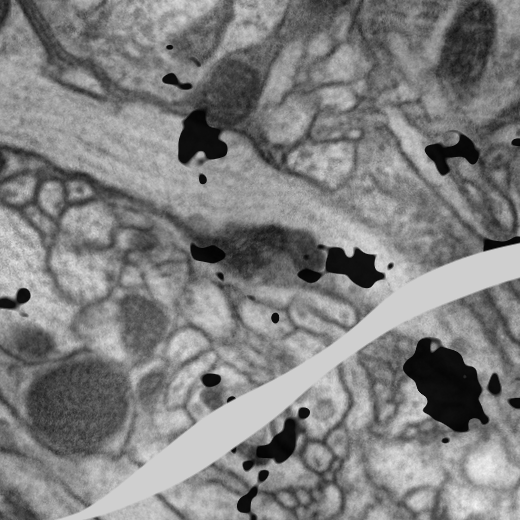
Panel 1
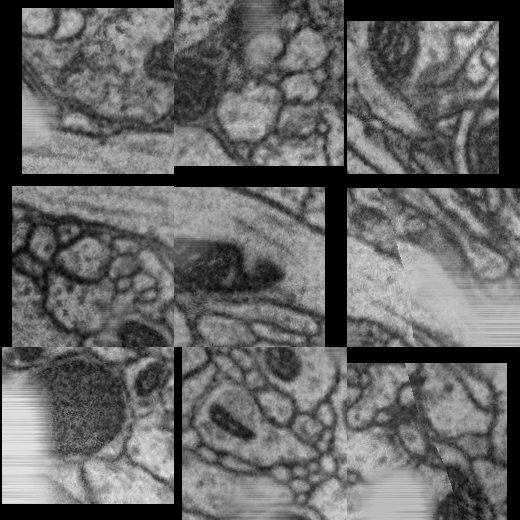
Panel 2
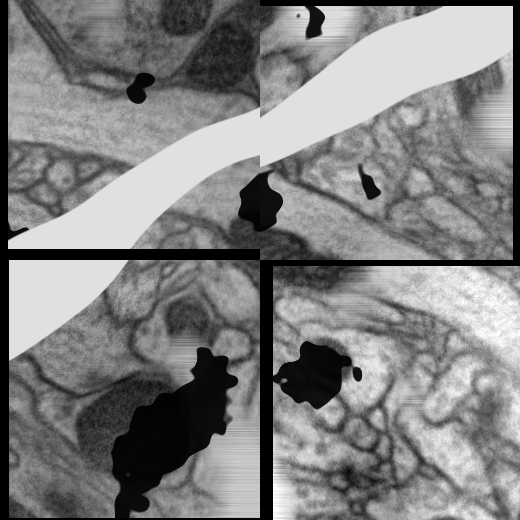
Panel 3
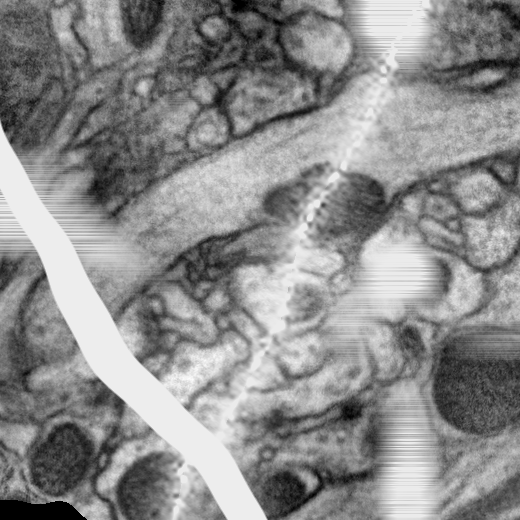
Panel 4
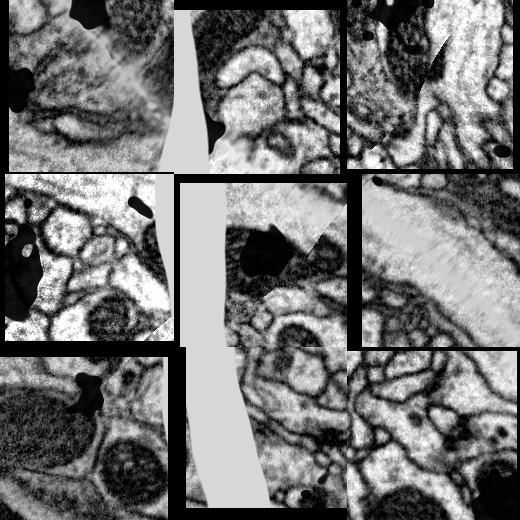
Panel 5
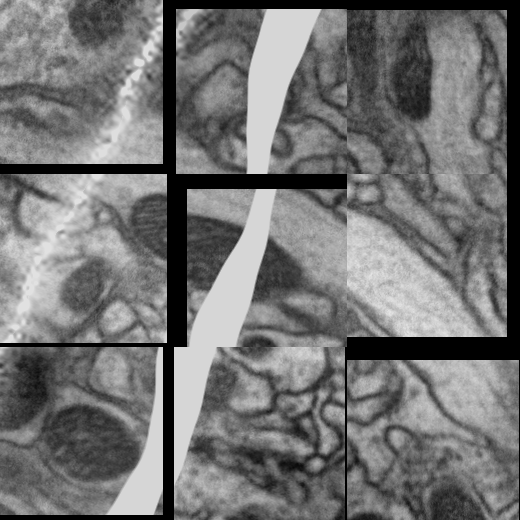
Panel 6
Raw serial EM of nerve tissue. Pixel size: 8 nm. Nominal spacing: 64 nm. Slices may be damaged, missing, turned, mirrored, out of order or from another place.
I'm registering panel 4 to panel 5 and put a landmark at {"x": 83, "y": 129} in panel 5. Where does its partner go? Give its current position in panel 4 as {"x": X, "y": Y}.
{"x": 467, "y": 83}

